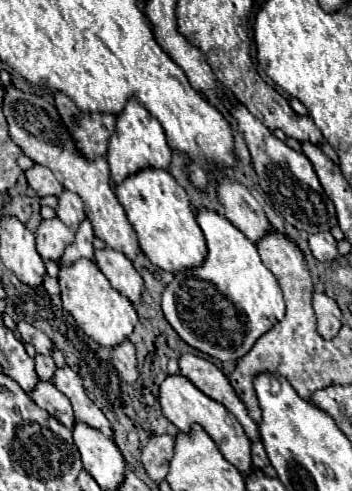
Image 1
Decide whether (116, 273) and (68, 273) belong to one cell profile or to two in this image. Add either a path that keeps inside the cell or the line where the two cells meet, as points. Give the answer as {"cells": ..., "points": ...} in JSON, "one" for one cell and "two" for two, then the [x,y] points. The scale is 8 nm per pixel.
{"cells":"two","points":[[94,261],[97,263],[99,270],[105,274],[111,286],[125,294],[135,305]]}

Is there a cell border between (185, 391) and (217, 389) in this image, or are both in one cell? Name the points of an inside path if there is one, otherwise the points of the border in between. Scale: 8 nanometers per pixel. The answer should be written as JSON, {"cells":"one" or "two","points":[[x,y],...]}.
{"cells":"two","points":[[180,373],[193,382],[203,394],[220,402],[231,414],[234,414],[234,417],[237,417],[237,420],[243,425],[247,435]]}

